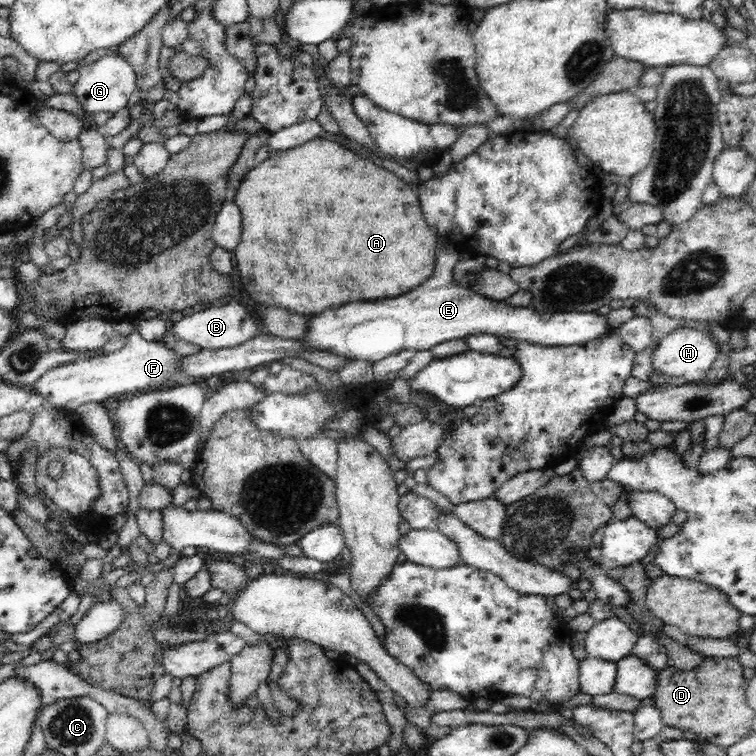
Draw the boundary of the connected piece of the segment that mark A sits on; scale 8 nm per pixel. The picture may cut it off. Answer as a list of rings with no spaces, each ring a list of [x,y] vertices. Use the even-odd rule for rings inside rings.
[[[315,138],[288,150],[276,150],[269,153],[269,157],[250,172],[246,173],[242,184],[234,196],[234,203],[242,212],[242,238],[233,252],[236,266],[240,270],[243,286],[252,301],[266,306],[278,306],[298,314],[318,314],[318,310],[328,310],[336,306],[344,306],[342,302],[358,302],[358,300],[378,300],[378,298],[394,298],[398,294],[404,294],[406,290],[412,290],[414,286],[420,286],[430,278],[434,272],[434,266],[430,266],[426,260],[434,252],[436,254],[436,234],[430,230],[428,222],[422,218],[418,192],[400,180],[398,176],[388,172],[388,169],[378,166],[372,160],[354,153],[348,147],[344,147],[336,141],[324,138]]]

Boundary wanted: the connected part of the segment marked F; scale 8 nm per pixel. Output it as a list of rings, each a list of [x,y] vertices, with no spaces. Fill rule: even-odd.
[[[133,327],[134,331],[120,350],[107,355],[88,355],[86,358],[77,358],[70,364],[56,366],[33,382],[33,390],[48,399],[53,407],[75,410],[88,402],[102,403],[110,397],[126,392],[127,396],[130,396],[145,391],[169,389],[176,384],[188,384],[190,378],[179,370],[181,357],[160,340],[148,342],[136,329]]]

